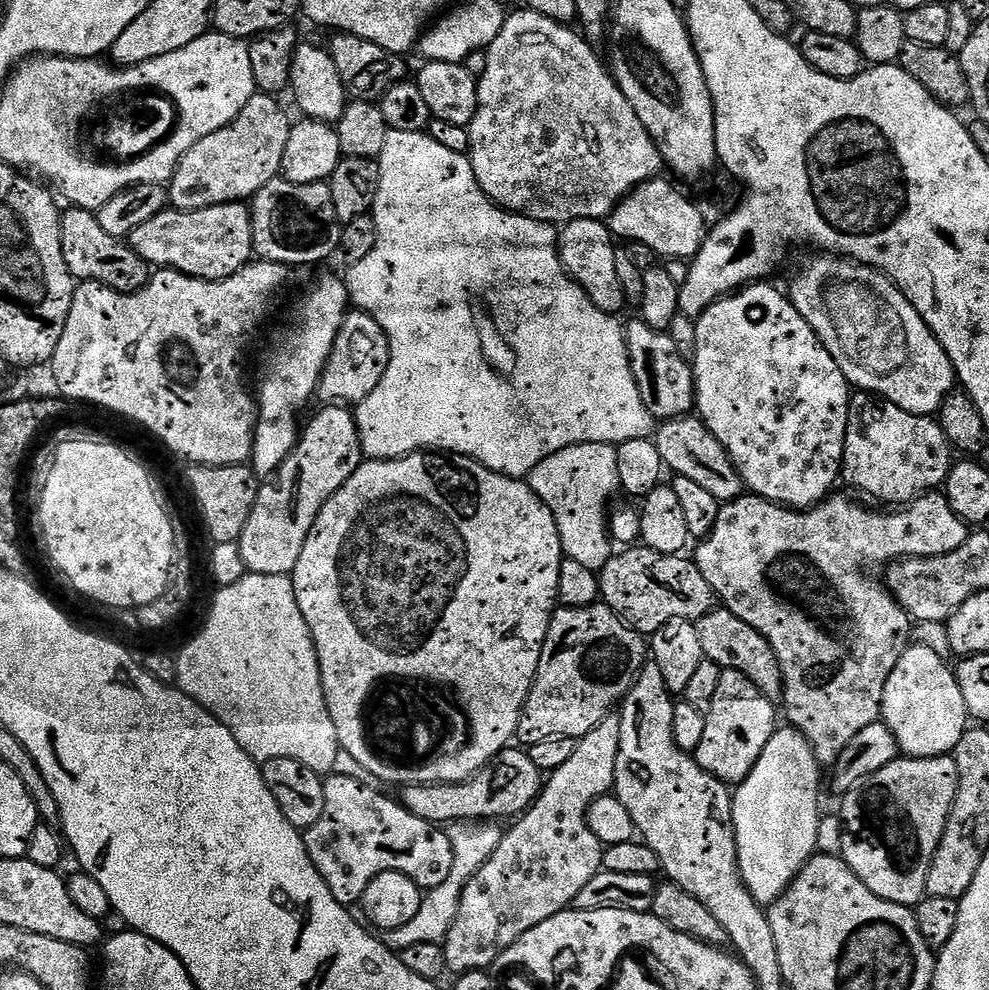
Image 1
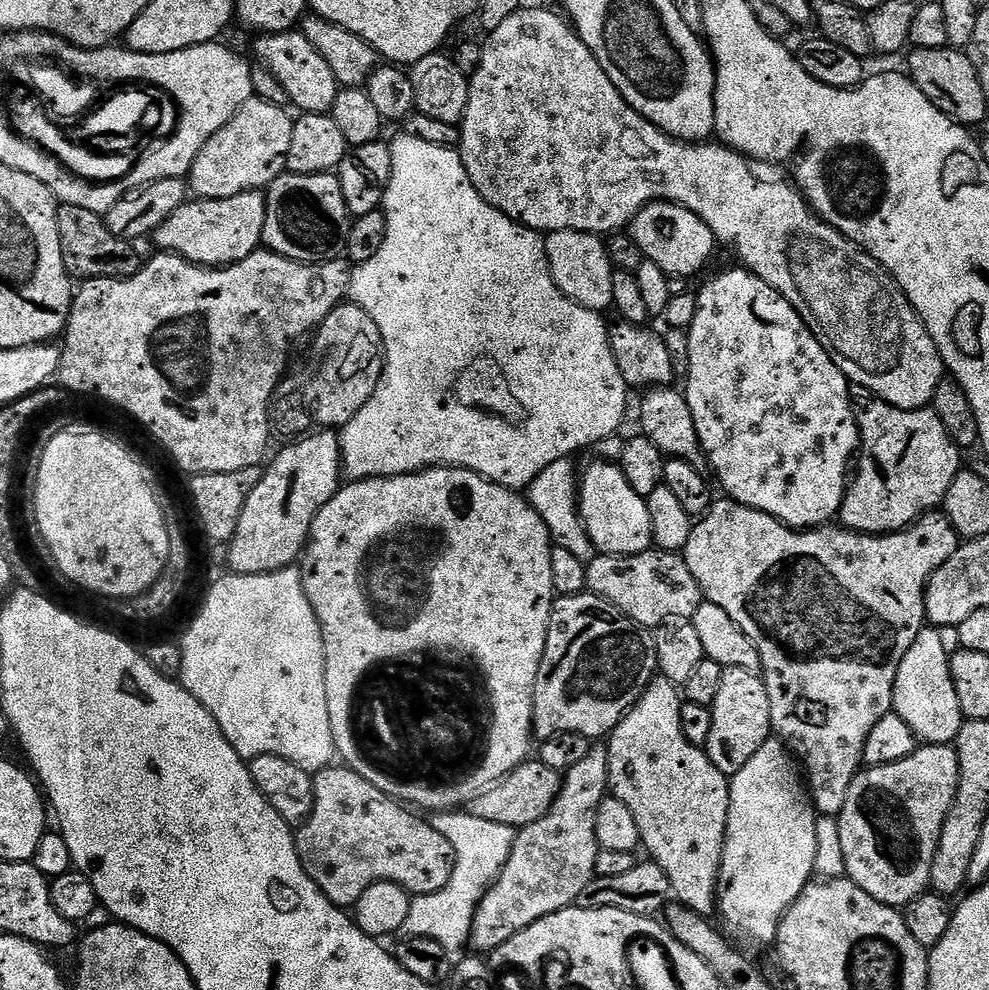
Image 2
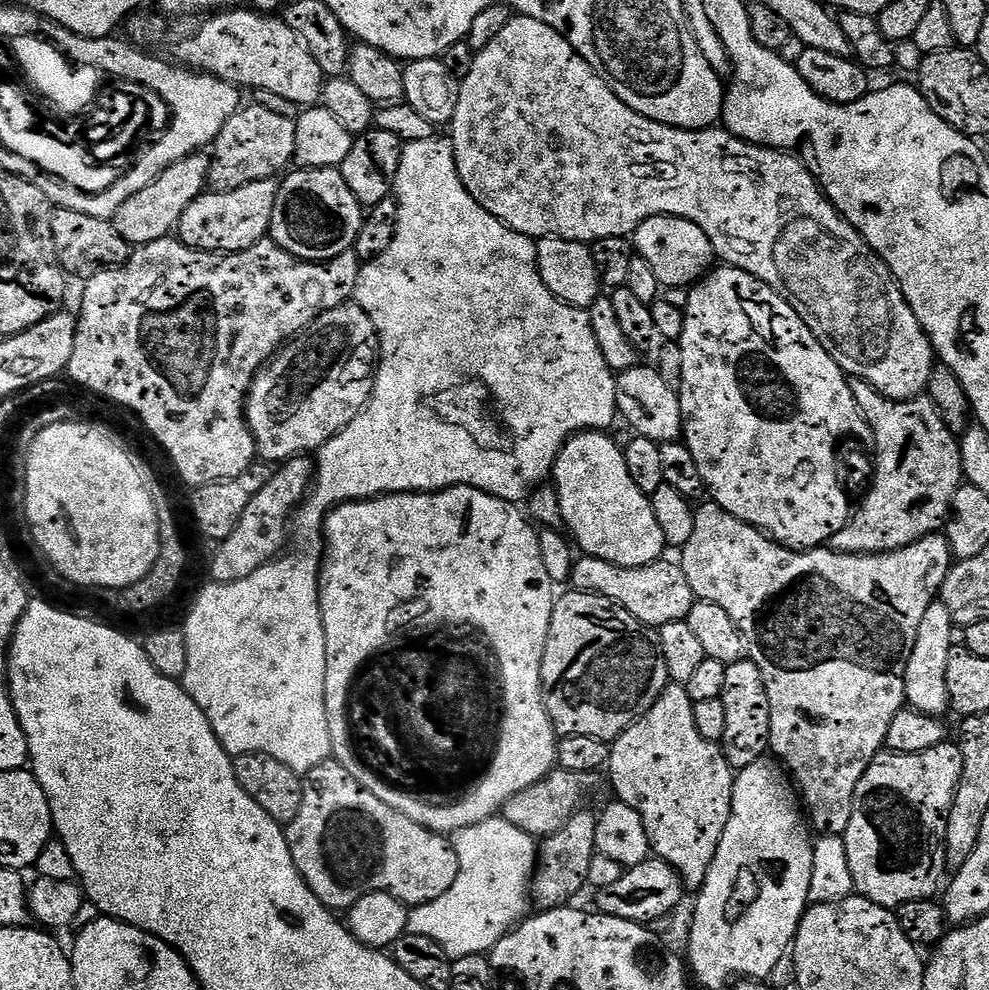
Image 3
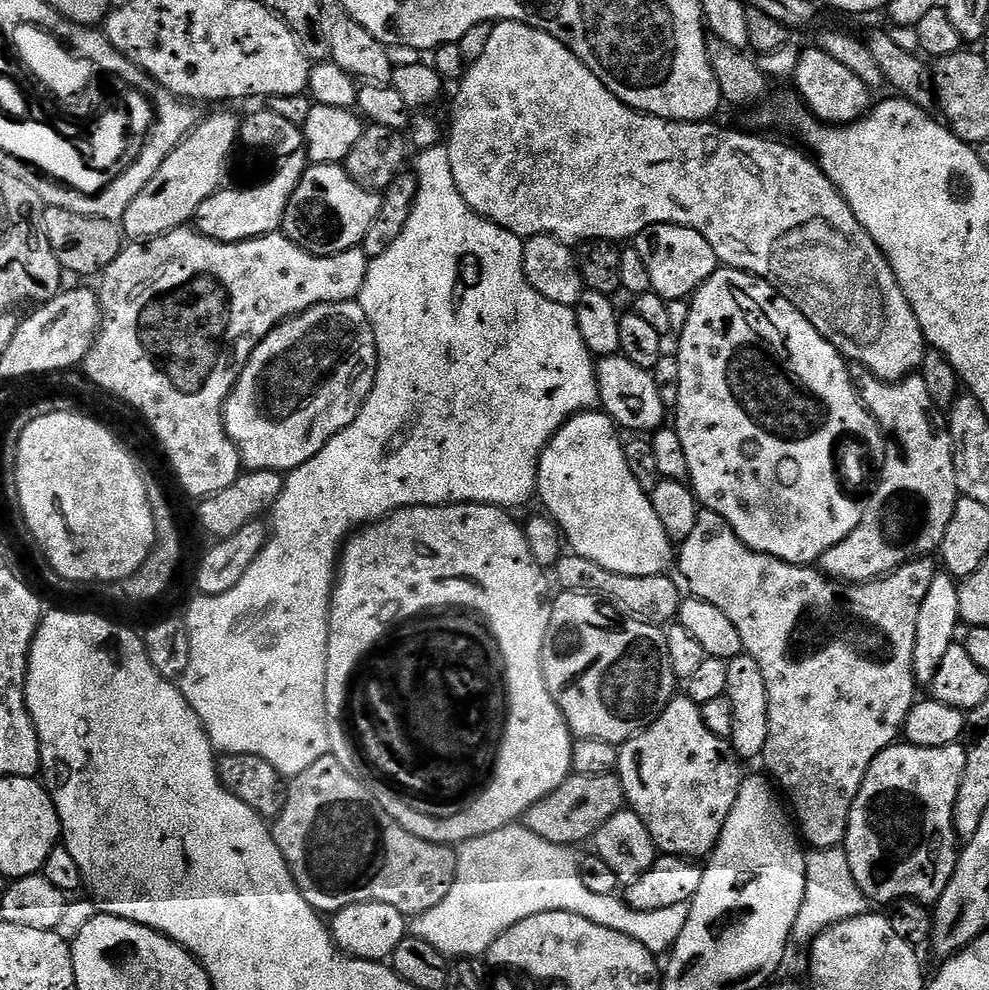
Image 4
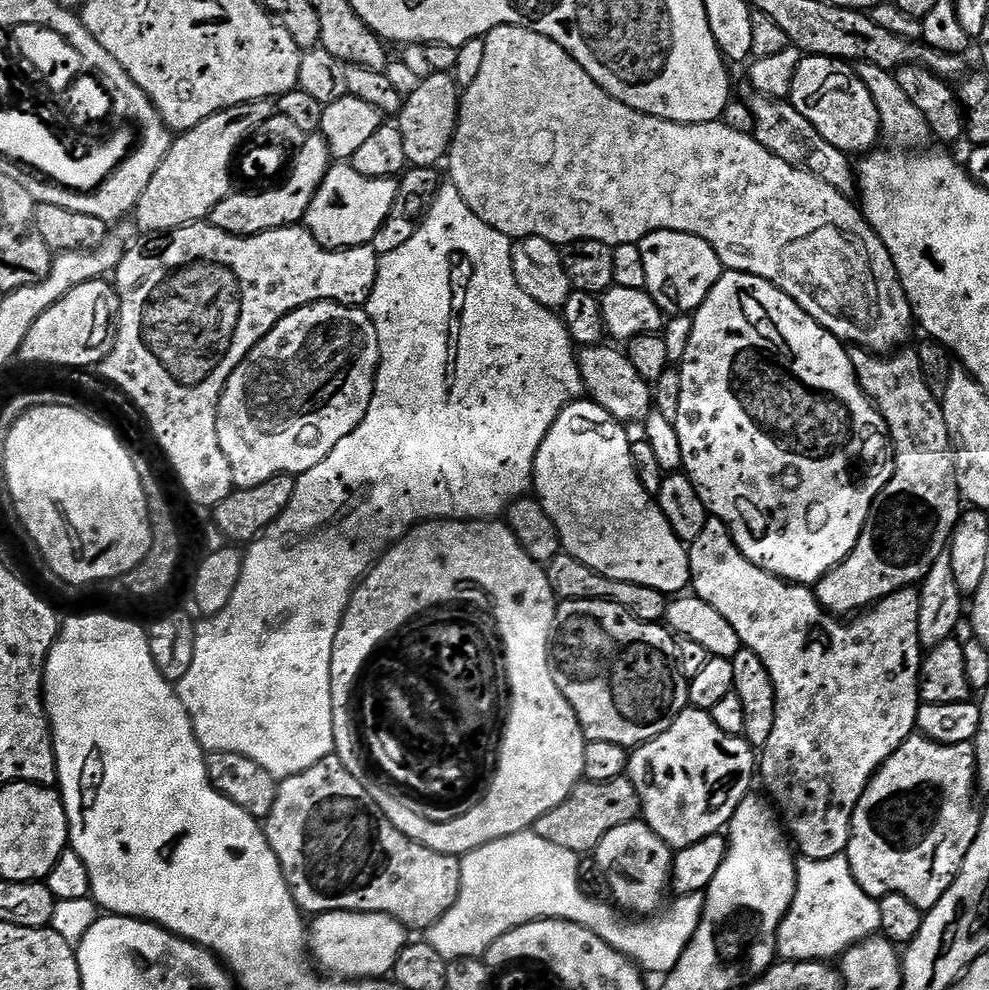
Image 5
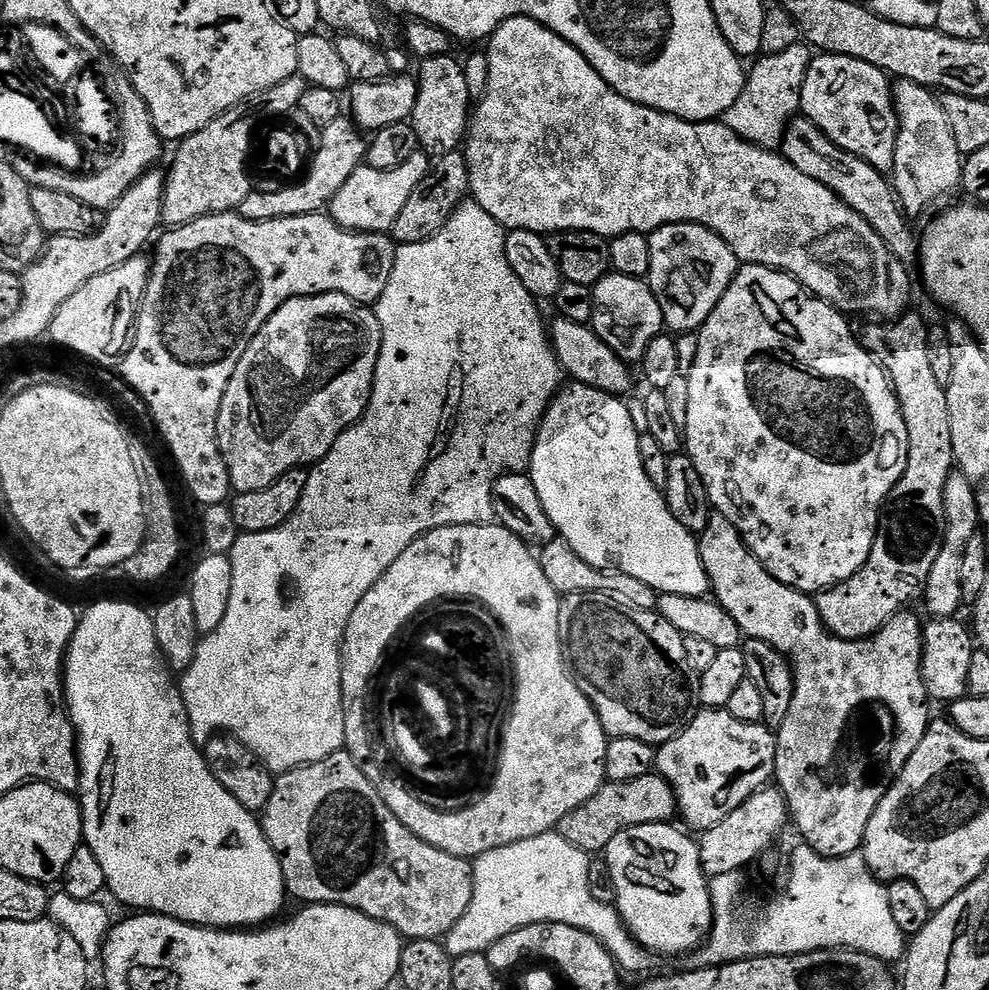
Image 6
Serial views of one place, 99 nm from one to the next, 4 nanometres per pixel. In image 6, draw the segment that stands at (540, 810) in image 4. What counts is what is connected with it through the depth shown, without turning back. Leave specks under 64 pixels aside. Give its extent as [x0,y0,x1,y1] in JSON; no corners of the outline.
[558,774,674,854]

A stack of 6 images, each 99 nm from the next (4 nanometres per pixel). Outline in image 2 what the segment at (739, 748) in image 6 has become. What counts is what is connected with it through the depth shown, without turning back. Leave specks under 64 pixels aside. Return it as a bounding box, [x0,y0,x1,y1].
[607,678,732,917]

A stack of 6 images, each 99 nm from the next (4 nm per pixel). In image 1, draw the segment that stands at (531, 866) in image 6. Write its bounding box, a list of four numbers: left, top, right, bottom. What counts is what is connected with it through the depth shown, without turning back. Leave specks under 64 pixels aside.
[382,822,502,953]

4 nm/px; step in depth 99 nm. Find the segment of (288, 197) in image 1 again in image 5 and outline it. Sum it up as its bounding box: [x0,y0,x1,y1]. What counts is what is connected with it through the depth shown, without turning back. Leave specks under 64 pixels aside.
[302,162,398,248]

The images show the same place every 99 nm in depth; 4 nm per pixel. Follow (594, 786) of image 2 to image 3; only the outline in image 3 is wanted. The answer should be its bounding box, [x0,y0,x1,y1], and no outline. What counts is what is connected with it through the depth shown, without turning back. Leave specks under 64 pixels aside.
[530,810,596,909]

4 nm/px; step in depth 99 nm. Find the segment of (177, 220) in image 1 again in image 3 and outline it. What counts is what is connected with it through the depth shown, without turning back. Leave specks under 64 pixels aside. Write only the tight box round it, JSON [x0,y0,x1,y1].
[178,179,279,252]

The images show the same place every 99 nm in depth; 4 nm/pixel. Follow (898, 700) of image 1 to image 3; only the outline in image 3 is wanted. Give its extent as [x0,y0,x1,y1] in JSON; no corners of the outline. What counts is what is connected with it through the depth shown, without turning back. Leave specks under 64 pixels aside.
[904,603,954,717]

